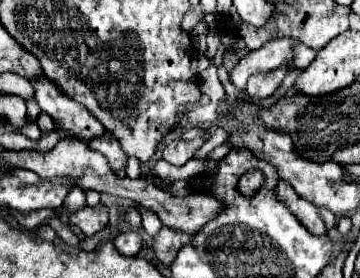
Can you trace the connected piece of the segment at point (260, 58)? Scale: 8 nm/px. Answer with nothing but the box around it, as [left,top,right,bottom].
[230,38,296,90]

